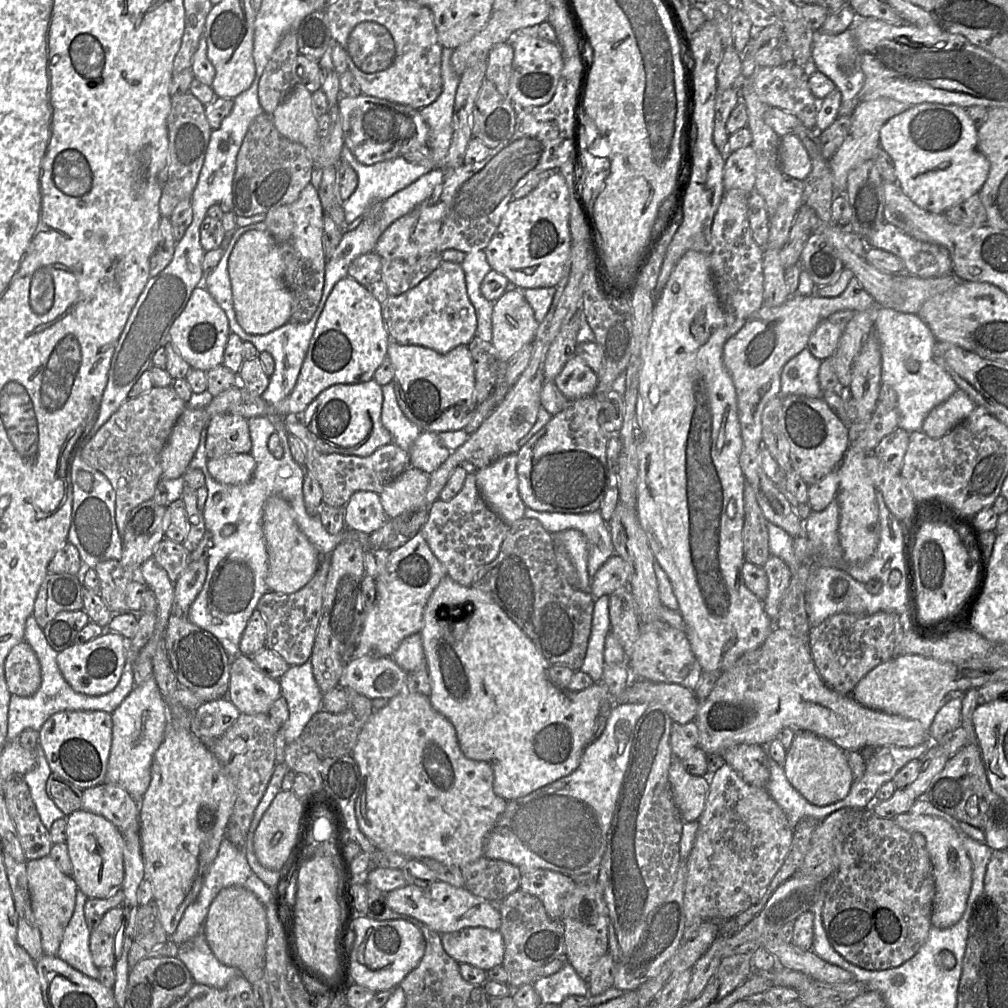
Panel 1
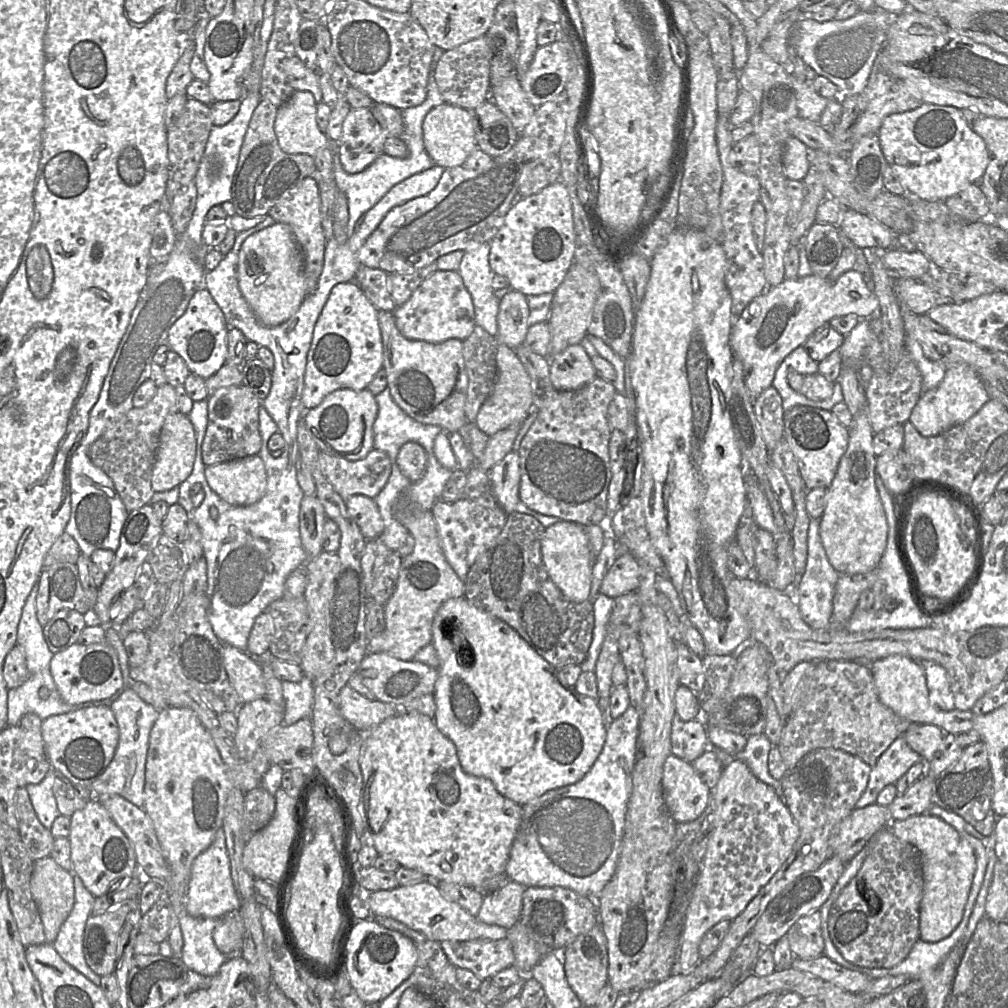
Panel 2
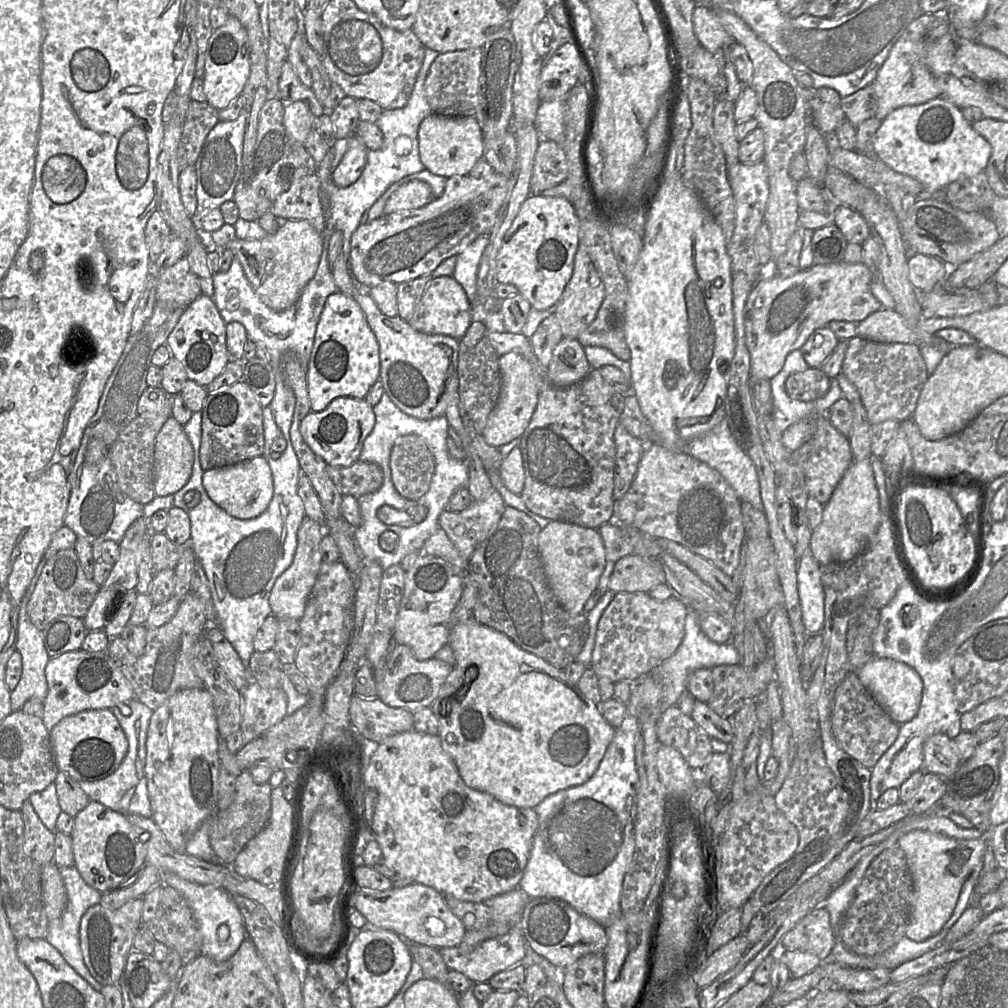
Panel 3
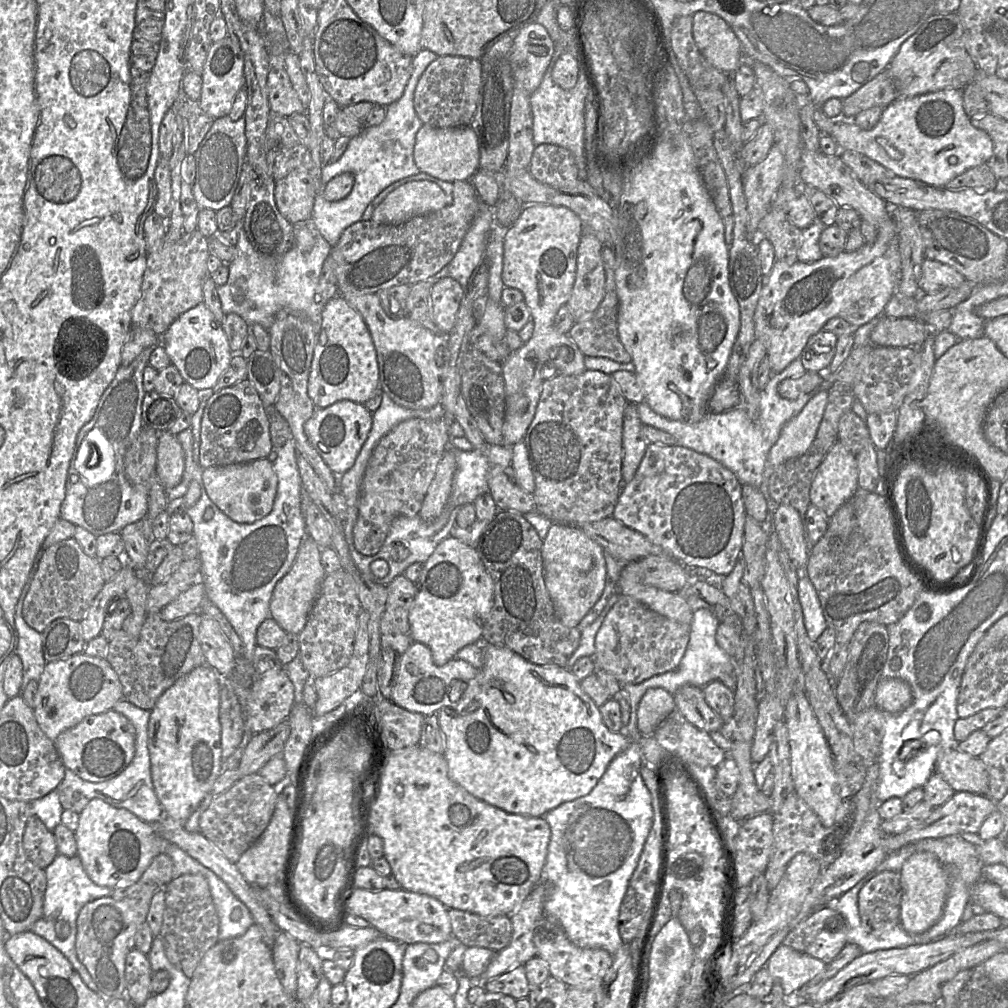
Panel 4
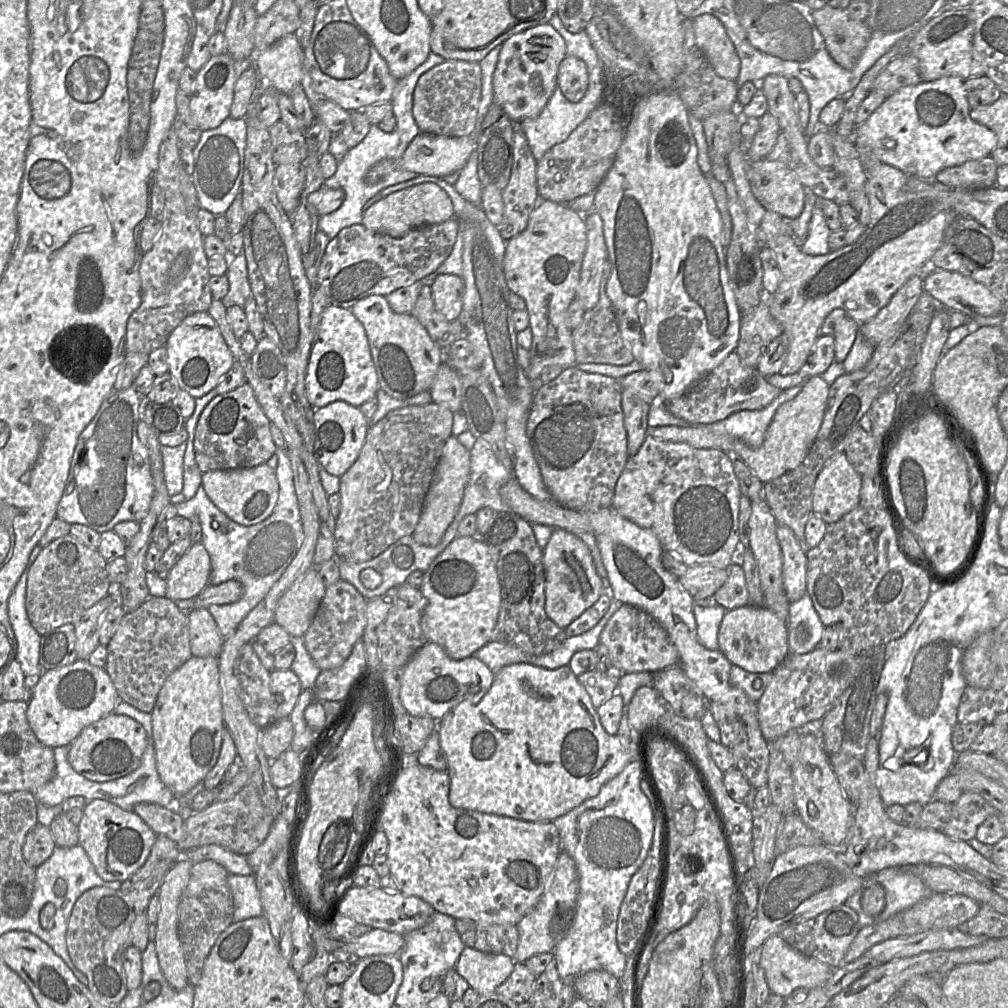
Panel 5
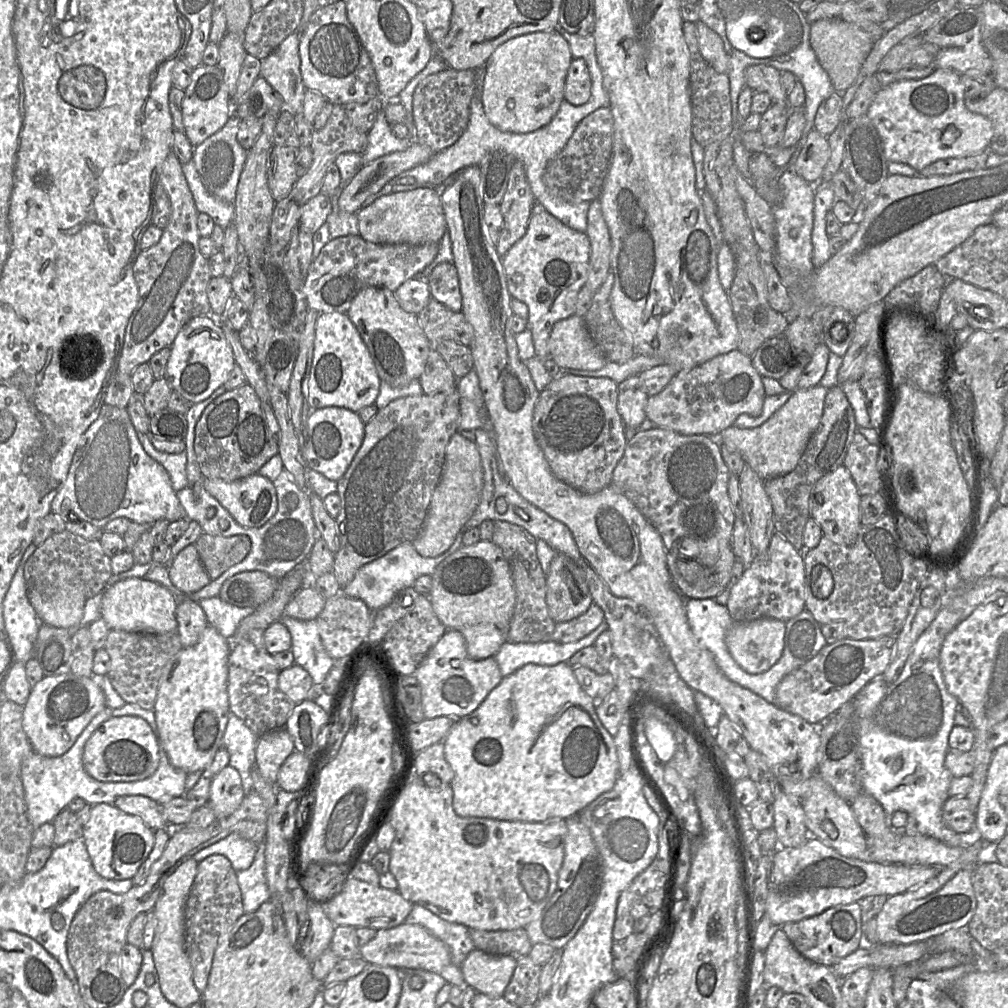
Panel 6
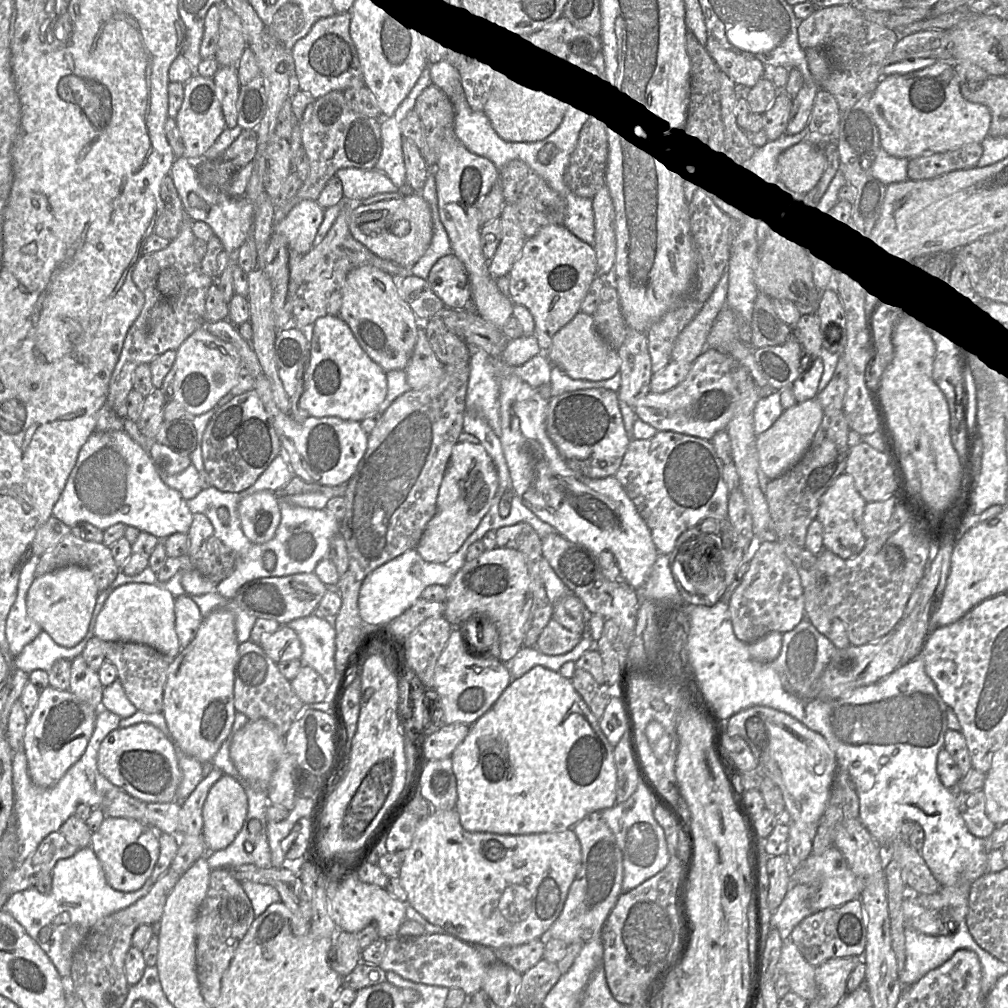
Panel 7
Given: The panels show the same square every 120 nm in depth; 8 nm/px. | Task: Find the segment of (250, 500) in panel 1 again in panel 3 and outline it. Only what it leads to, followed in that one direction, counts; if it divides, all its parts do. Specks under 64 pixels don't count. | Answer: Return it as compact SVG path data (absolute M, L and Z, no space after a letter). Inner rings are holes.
M264 407L264 452L273 477L274 492L268 508L258 517L238 519L227 514L208 496L200 492L199 504L188 513L191 538L189 545L205 571L211 598L217 614L218 627L238 653L249 671L254 652L255 635L265 618L272 615L269 597L277 578L292 564L298 543L298 530L306 517L298 493L301 467L292 445L290 430L286 449L277 460L270 457L273 441L281 436L273 413Z

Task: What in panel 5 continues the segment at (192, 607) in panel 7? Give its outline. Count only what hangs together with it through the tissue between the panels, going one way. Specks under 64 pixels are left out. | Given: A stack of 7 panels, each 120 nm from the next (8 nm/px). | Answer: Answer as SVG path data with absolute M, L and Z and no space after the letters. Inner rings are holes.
M196 608L187 612L189 620L190 649L196 657L219 656L223 642L222 637L207 608Z

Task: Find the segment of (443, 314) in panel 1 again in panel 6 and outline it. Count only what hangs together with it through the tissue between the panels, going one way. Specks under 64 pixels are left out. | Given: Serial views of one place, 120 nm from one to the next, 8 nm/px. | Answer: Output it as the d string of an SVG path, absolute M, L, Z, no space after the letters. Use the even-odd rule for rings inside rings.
M453 263L437 265L428 277L427 283L434 300L453 312L462 310L459 278Z

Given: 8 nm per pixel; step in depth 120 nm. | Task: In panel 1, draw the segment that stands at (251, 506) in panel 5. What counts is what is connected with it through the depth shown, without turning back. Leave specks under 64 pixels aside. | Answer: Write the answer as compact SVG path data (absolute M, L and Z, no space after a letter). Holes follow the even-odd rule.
M250 453L207 460L210 475L222 484L240 485L248 482L253 476L255 467L256 462Z

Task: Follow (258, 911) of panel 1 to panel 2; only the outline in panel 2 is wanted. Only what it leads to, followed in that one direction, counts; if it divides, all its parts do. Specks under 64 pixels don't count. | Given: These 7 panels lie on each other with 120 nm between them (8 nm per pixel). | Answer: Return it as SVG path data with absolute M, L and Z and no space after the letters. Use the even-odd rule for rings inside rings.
M231 911L219 918L212 937L217 949L229 959L241 955L244 924L238 911Z

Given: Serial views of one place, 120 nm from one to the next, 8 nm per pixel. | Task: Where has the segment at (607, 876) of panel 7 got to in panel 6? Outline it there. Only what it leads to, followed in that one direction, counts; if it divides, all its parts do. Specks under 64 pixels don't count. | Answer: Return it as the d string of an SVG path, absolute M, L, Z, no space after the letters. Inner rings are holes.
M579 815L565 820L564 860L559 871L557 889L541 915L524 929L532 945L543 943L562 949L578 932L594 908L603 879L603 865L589 828Z

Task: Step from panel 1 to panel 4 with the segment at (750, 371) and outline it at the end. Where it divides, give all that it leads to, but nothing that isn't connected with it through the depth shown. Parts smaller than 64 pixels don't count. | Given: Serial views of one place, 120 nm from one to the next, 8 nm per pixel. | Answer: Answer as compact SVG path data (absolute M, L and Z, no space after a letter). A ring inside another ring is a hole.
M890 216L877 229L874 242L865 243L856 251L843 251L813 263L797 261L789 265L775 261L754 314L755 337L767 348L772 374L782 372L799 358L809 338L821 331L831 318L842 318L857 328L883 315L886 304L897 291L897 280L886 257L896 236Z

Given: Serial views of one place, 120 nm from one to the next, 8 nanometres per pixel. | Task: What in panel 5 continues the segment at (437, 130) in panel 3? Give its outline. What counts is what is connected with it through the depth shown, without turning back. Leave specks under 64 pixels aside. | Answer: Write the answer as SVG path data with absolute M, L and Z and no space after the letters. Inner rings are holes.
M420 132L407 146L405 152L399 160L383 159L374 164L365 176L365 181L369 185L378 183L387 174L403 169L414 172L417 175L433 176L443 178L456 171L461 171L475 150L475 138L471 135L461 137L448 137L431 135Z

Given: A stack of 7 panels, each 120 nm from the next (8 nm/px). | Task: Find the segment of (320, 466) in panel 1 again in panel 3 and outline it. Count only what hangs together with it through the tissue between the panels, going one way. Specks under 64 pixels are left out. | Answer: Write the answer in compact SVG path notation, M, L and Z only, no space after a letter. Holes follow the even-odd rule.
M360 460L348 467L327 465L327 472L343 495L355 497L377 491L384 479L380 466Z

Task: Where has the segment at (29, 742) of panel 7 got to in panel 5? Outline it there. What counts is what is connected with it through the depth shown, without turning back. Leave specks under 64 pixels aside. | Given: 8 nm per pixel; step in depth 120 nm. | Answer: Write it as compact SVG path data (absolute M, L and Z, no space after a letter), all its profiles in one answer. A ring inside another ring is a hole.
M77 659L73 664L42 672L33 696L27 702L26 716L37 739L47 747L56 748L70 745L85 727L112 713L119 701L117 691L105 668Z

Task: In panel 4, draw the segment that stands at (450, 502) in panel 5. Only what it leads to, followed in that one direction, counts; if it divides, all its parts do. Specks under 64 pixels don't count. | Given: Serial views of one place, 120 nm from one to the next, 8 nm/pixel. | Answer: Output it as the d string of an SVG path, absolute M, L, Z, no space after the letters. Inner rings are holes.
M448 449L438 464L435 476L419 511L419 516L423 520L430 522L441 514L451 495L456 469L456 457Z

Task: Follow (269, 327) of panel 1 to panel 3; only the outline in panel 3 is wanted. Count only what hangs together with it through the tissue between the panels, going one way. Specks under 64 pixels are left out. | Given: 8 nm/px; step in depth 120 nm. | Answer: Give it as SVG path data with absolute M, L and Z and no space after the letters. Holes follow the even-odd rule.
M306 220L280 221L276 233L261 240L238 238L223 248L233 252L255 293L271 309L283 311L293 305L302 290L316 273L322 250L324 233L318 232Z

